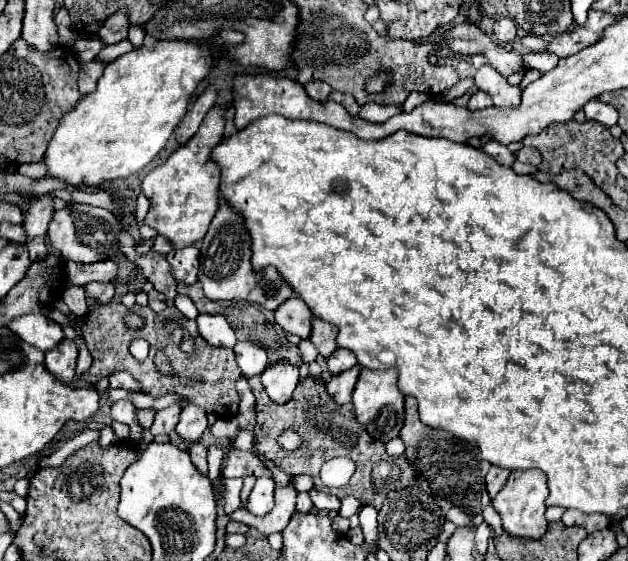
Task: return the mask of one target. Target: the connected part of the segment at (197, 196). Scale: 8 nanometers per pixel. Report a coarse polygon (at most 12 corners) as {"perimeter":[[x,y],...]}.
{"perimeter":[[225,110],[143,180],[143,222],[175,248],[199,244],[217,212],[211,152]]}

